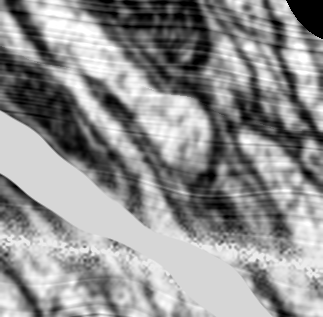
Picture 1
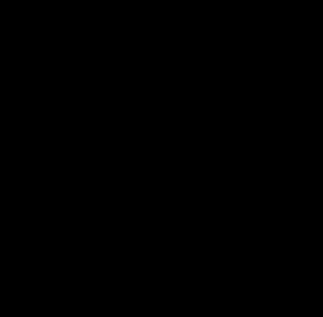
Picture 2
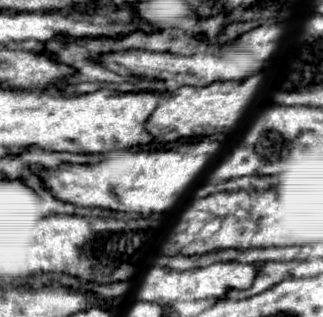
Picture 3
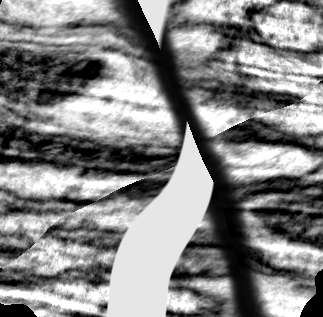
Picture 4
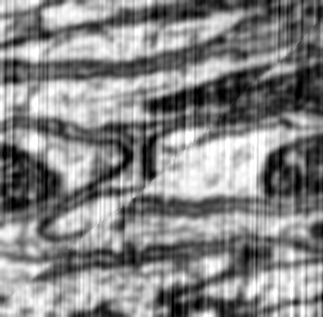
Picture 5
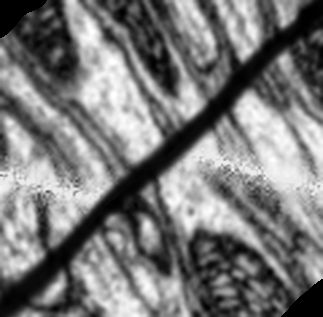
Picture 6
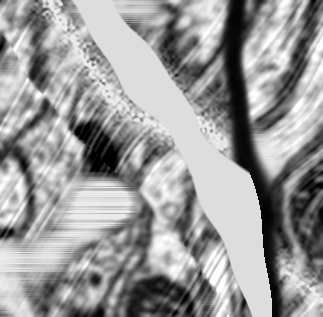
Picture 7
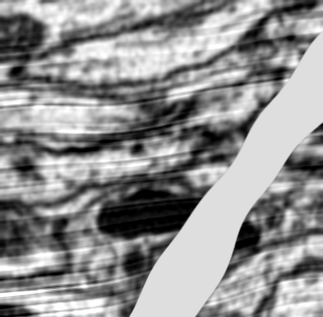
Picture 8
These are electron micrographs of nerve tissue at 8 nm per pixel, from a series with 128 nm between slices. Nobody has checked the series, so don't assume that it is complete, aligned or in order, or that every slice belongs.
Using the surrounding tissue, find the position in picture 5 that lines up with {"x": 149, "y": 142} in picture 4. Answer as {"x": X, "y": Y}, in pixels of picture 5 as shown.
{"x": 209, "y": 117}

